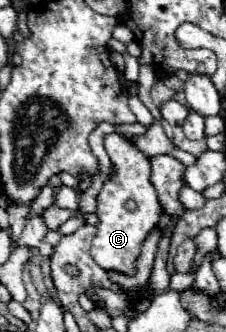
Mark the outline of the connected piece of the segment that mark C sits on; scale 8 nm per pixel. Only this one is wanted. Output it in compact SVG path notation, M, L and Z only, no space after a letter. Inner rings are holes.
M118 133L106 135L104 145L116 167L116 175L104 183L104 187L98 195L96 215L100 217L100 223L96 225L98 233L92 241L90 253L92 253L92 259L96 261L96 265L100 265L102 269L132 275L134 267L136 267L136 257L140 255L142 241L156 227L156 223L162 215L162 207L160 207L156 191L150 183L150 159L146 155L142 155L128 139L124 139ZM128 199L132 199L136 203L134 211L126 209Z

